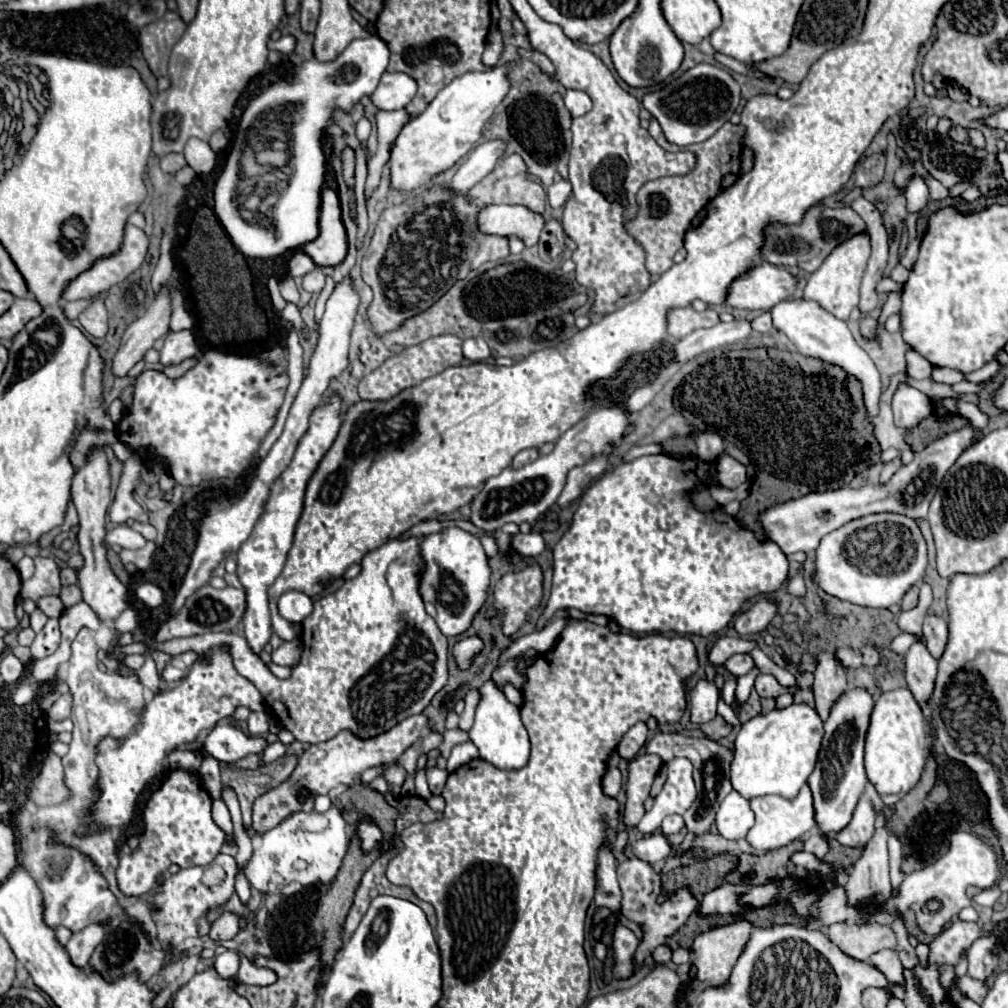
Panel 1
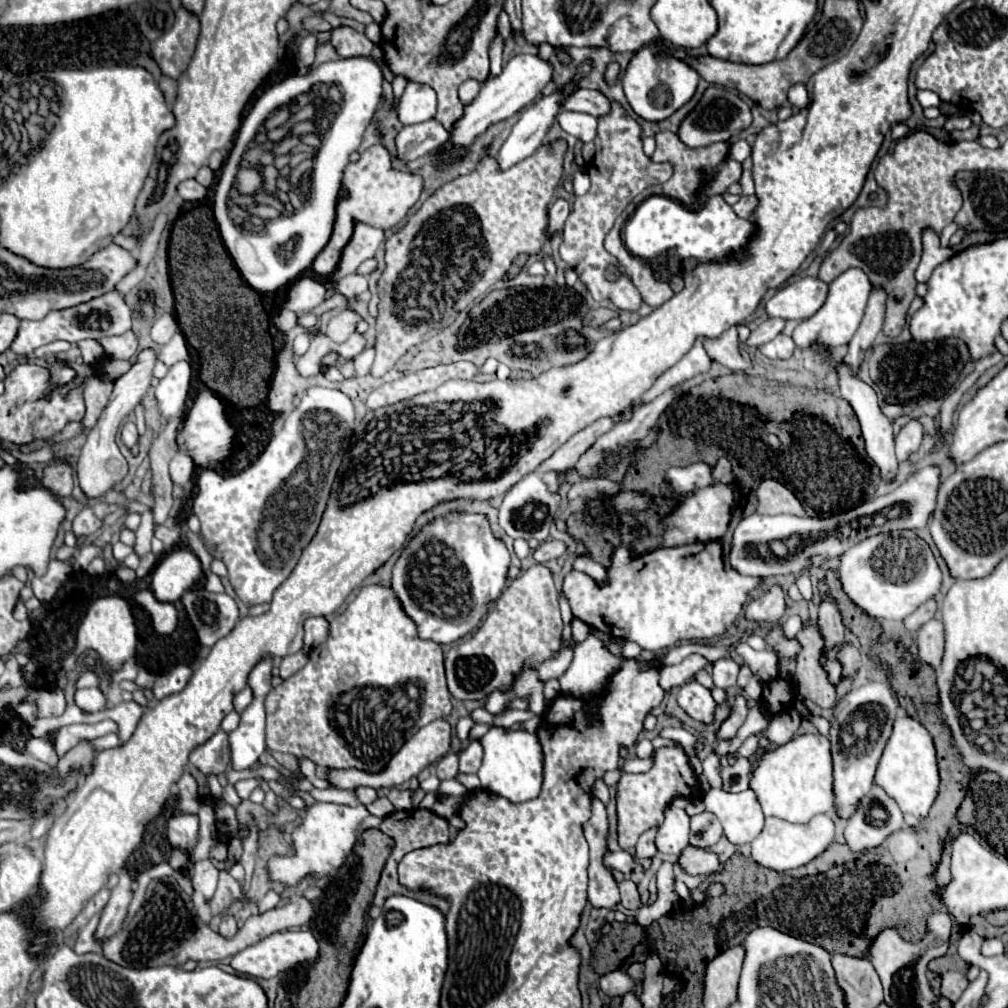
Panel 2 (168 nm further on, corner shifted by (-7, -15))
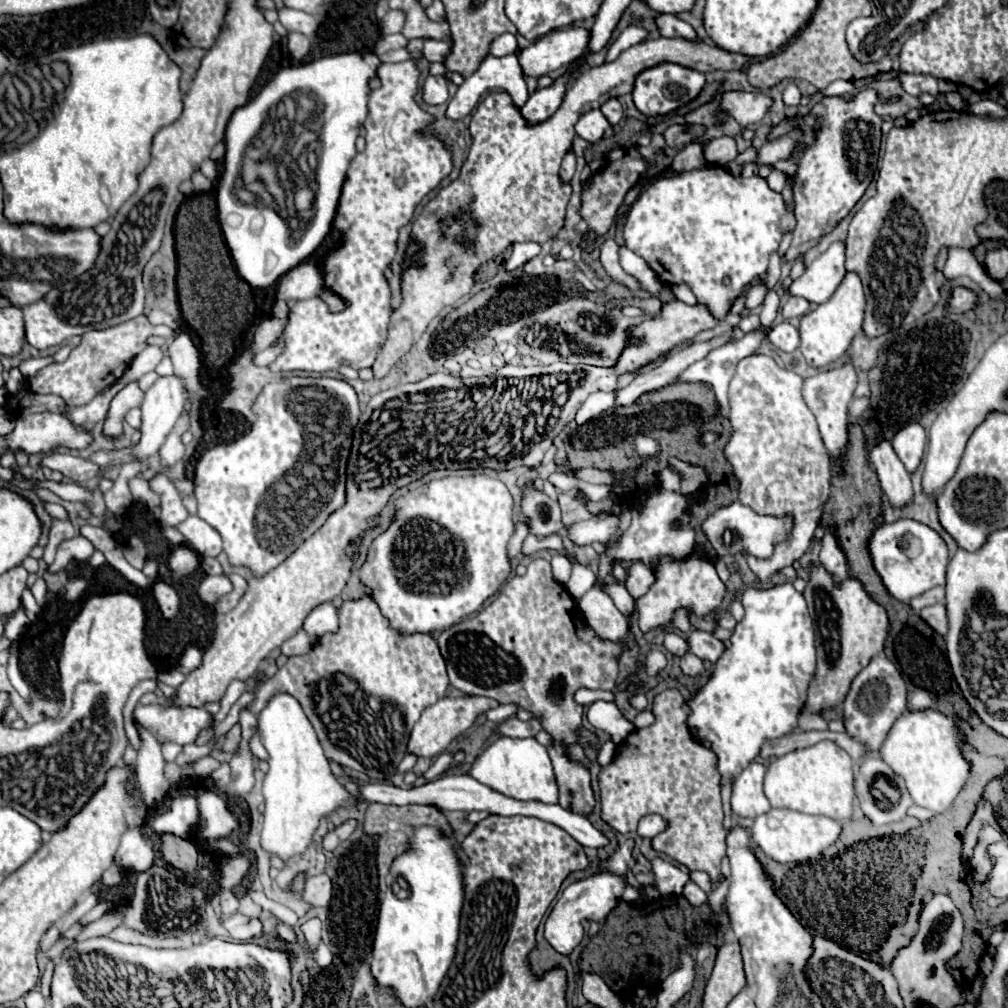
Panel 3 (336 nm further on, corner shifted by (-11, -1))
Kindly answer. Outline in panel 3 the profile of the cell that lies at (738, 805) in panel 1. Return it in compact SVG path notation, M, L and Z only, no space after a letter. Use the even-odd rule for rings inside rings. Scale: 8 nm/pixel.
M758 761L750 763L732 785L732 811L740 817L758 817L770 809L762 791L766 767Z

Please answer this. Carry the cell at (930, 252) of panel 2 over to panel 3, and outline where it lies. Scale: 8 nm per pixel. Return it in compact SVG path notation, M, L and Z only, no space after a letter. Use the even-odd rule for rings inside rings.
M950 249L948 251L948 259L946 259L946 265L944 265L944 275L952 283L958 283L960 279L970 277L990 297L1000 297L1004 293L1000 283L990 279L986 275L986 271L980 267L980 263L976 261L976 257L972 253L964 253L964 249Z

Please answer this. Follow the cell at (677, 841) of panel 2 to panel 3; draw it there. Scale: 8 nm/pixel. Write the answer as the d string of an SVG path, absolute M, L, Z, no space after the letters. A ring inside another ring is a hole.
M646 815L646 817L642 817L642 819L638 821L636 833L638 833L640 837L652 839L656 833L660 833L660 829L664 829L664 825L666 825L666 821L664 821L660 815Z

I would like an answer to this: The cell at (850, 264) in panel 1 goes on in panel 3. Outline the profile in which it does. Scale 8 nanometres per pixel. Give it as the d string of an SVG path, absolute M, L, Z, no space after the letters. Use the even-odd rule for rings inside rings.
M846 273L844 281L840 283L840 287L832 295L832 299L818 305L816 309L812 309L810 313L806 313L802 317L802 321L800 321L800 339L802 339L800 351L810 367L814 367L814 369L828 367L830 363L838 361L840 357L844 357L848 353L852 339L862 331L864 305L866 305L866 299L864 299L860 277L856 277L856 273Z

